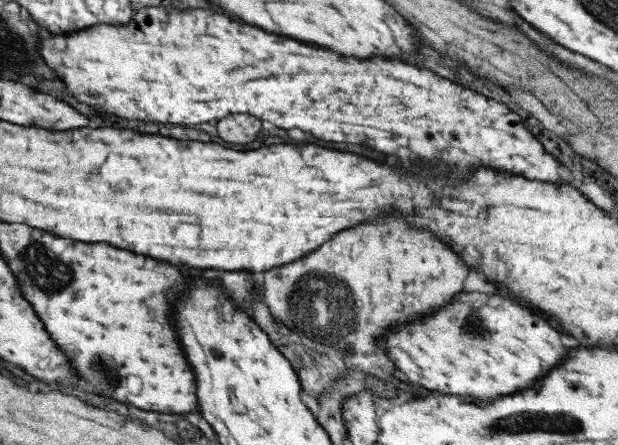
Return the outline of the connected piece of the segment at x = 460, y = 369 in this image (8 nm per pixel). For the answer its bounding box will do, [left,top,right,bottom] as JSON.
[383,293,567,401]

